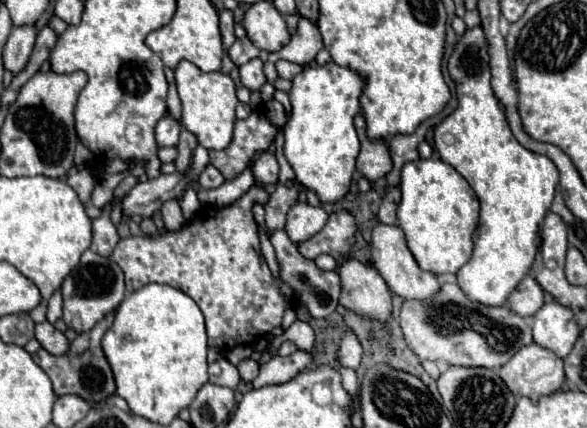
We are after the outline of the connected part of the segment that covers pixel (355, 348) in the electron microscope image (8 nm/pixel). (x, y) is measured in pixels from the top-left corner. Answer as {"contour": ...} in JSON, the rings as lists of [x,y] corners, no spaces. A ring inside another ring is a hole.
{"contour":[[[346,328],[342,338],[340,338],[340,348],[338,348],[338,360],[342,366],[346,368],[352,368],[356,370],[360,366],[360,360],[362,360],[362,346],[356,338],[356,334]]]}

